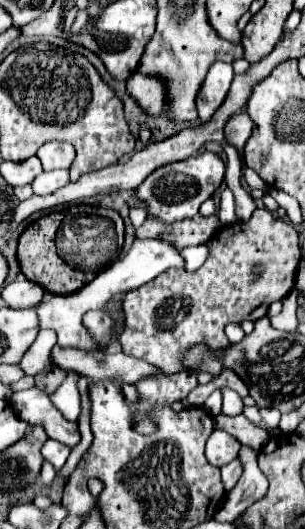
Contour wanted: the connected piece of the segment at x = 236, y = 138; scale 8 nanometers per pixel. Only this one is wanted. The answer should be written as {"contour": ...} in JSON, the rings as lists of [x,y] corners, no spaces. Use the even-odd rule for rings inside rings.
{"contour":[[[243,107],[243,111],[239,111],[239,115],[231,115],[231,123],[227,123],[227,143],[231,143],[231,147],[235,147],[237,151],[245,147],[247,139],[251,137],[251,117],[247,115],[247,107]]]}

